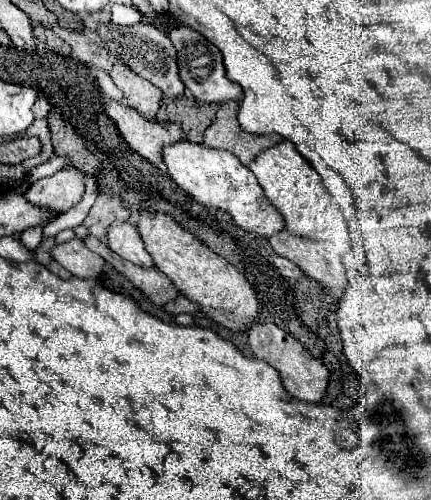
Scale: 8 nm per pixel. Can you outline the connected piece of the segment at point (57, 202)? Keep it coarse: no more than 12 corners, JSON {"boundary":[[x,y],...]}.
{"boundary":[[75,167],[35,181],[25,199],[65,213],[81,201],[83,175]]}

